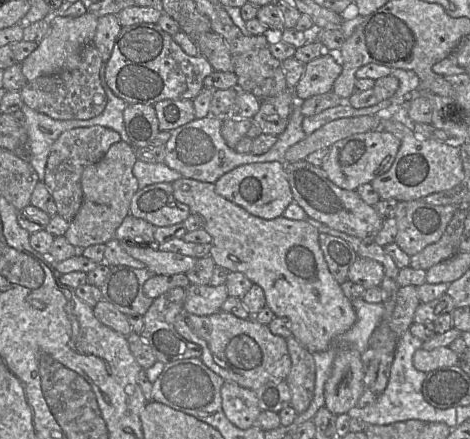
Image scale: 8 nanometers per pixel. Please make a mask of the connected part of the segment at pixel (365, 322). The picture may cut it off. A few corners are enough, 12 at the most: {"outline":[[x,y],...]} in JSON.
{"outline":[[351,301],[357,320],[338,337],[362,355],[383,318],[383,303]]}

